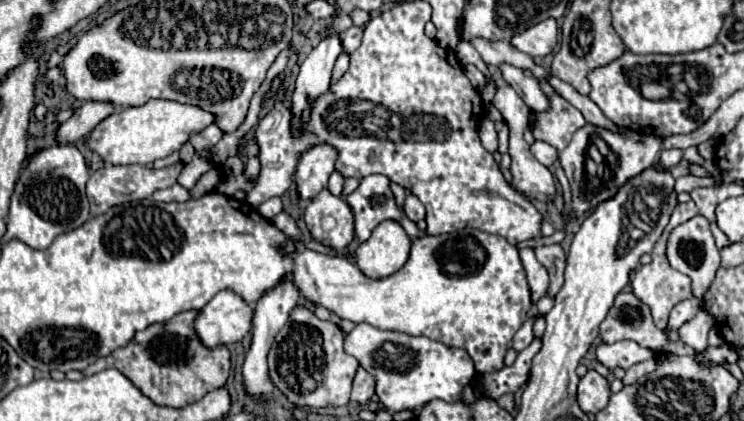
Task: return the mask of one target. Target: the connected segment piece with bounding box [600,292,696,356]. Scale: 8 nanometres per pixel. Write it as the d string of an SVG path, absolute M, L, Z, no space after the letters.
M620 292L614 300L614 306L610 308L608 316L604 318L604 322L600 324L600 338L602 342L606 344L612 344L612 342L618 342L618 340L634 340L638 342L640 346L644 348L650 348L650 350L666 350L666 353L676 355L690 355L696 354L690 346L686 346L684 342L670 342L666 338L666 334L654 326L652 322L652 314L650 314L650 308L640 302L632 292Z

